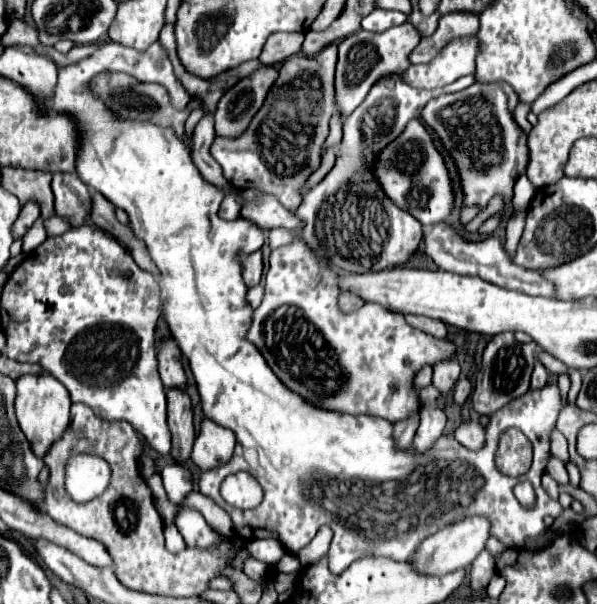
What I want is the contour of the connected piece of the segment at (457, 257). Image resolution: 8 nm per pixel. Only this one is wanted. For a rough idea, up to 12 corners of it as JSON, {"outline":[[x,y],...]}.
{"outline":[[447,224],[425,230],[441,270],[529,296],[555,296],[541,272],[513,264],[499,238],[469,244]]}

